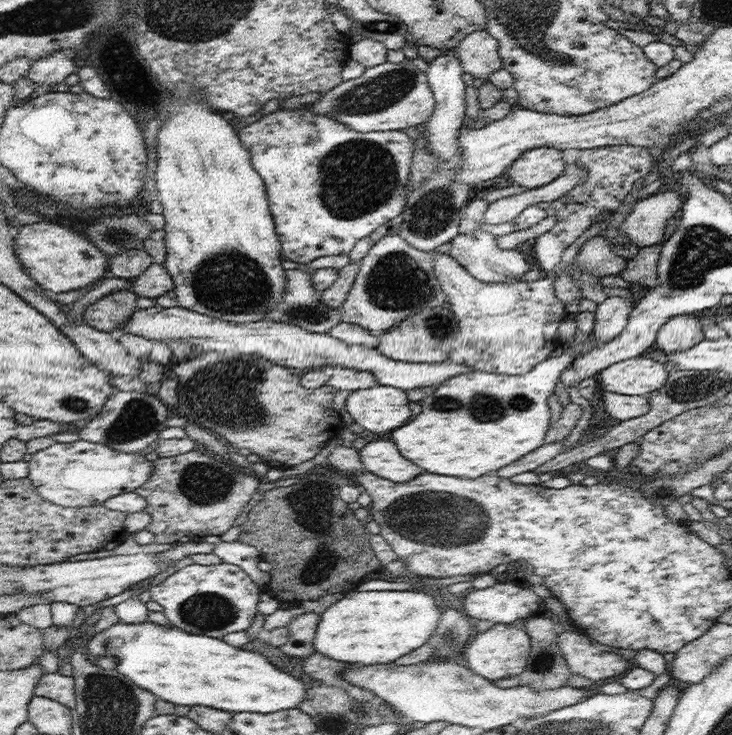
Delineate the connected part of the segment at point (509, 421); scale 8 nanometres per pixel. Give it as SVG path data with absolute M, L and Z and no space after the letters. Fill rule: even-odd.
M591 333L586 338L586 342L582 342L576 350L570 348L556 358L549 357L541 364L536 364L528 374L524 375L502 375L475 369L466 374L455 375L442 386L436 387L438 392L432 392L430 396L424 398L422 414L414 416L406 426L396 428L392 432L392 440L402 456L406 454L408 460L434 474L478 478L490 470L498 470L544 444L544 436L550 427L548 397L555 393L556 382L572 365L576 353L588 353L594 347L594 343L596 340ZM452 398L456 398L458 402L456 412L452 410Z

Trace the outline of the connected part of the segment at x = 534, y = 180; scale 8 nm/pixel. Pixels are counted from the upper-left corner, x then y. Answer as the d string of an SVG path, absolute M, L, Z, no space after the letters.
M544 145L524 152L507 169L510 181L524 188L540 188L556 180L565 169L563 151Z

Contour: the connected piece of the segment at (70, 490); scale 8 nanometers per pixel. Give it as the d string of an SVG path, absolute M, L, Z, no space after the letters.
M57 442L27 457L32 486L40 496L58 506L82 508L104 504L114 495L135 491L152 475L152 462L140 451L122 452L105 444L88 442Z

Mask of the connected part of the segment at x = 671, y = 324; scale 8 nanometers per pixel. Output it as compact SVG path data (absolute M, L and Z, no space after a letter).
M692 313L673 316L660 328L654 347L666 355L689 350L705 340L702 329Z

